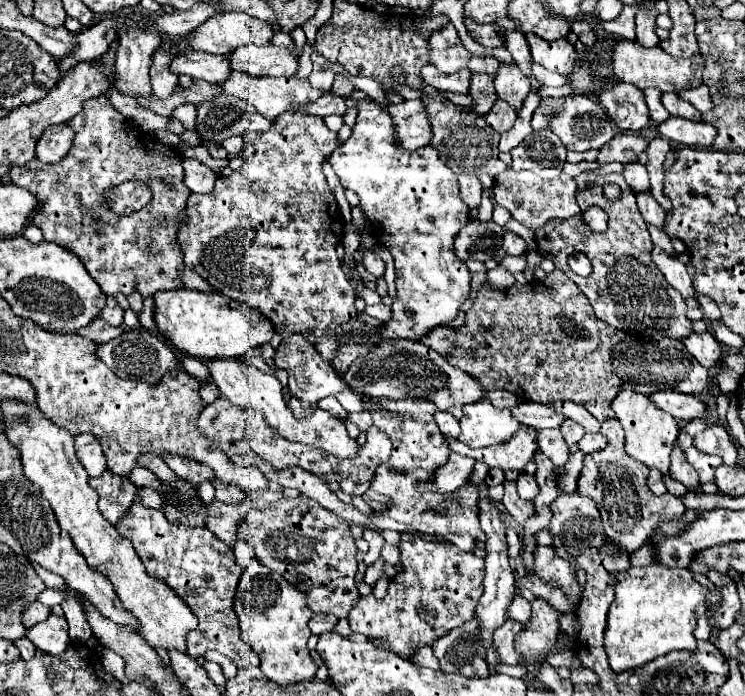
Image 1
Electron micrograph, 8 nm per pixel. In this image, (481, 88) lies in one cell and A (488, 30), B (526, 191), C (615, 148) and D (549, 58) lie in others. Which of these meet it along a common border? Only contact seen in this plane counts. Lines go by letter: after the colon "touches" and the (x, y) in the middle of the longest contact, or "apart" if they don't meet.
A: apart
B: apart
C: apart
D: apart

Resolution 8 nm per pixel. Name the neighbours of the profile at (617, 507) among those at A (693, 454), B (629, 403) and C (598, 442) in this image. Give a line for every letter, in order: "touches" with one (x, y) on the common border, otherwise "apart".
A: apart
B: touches (624, 445)
C: touches (602, 448)

